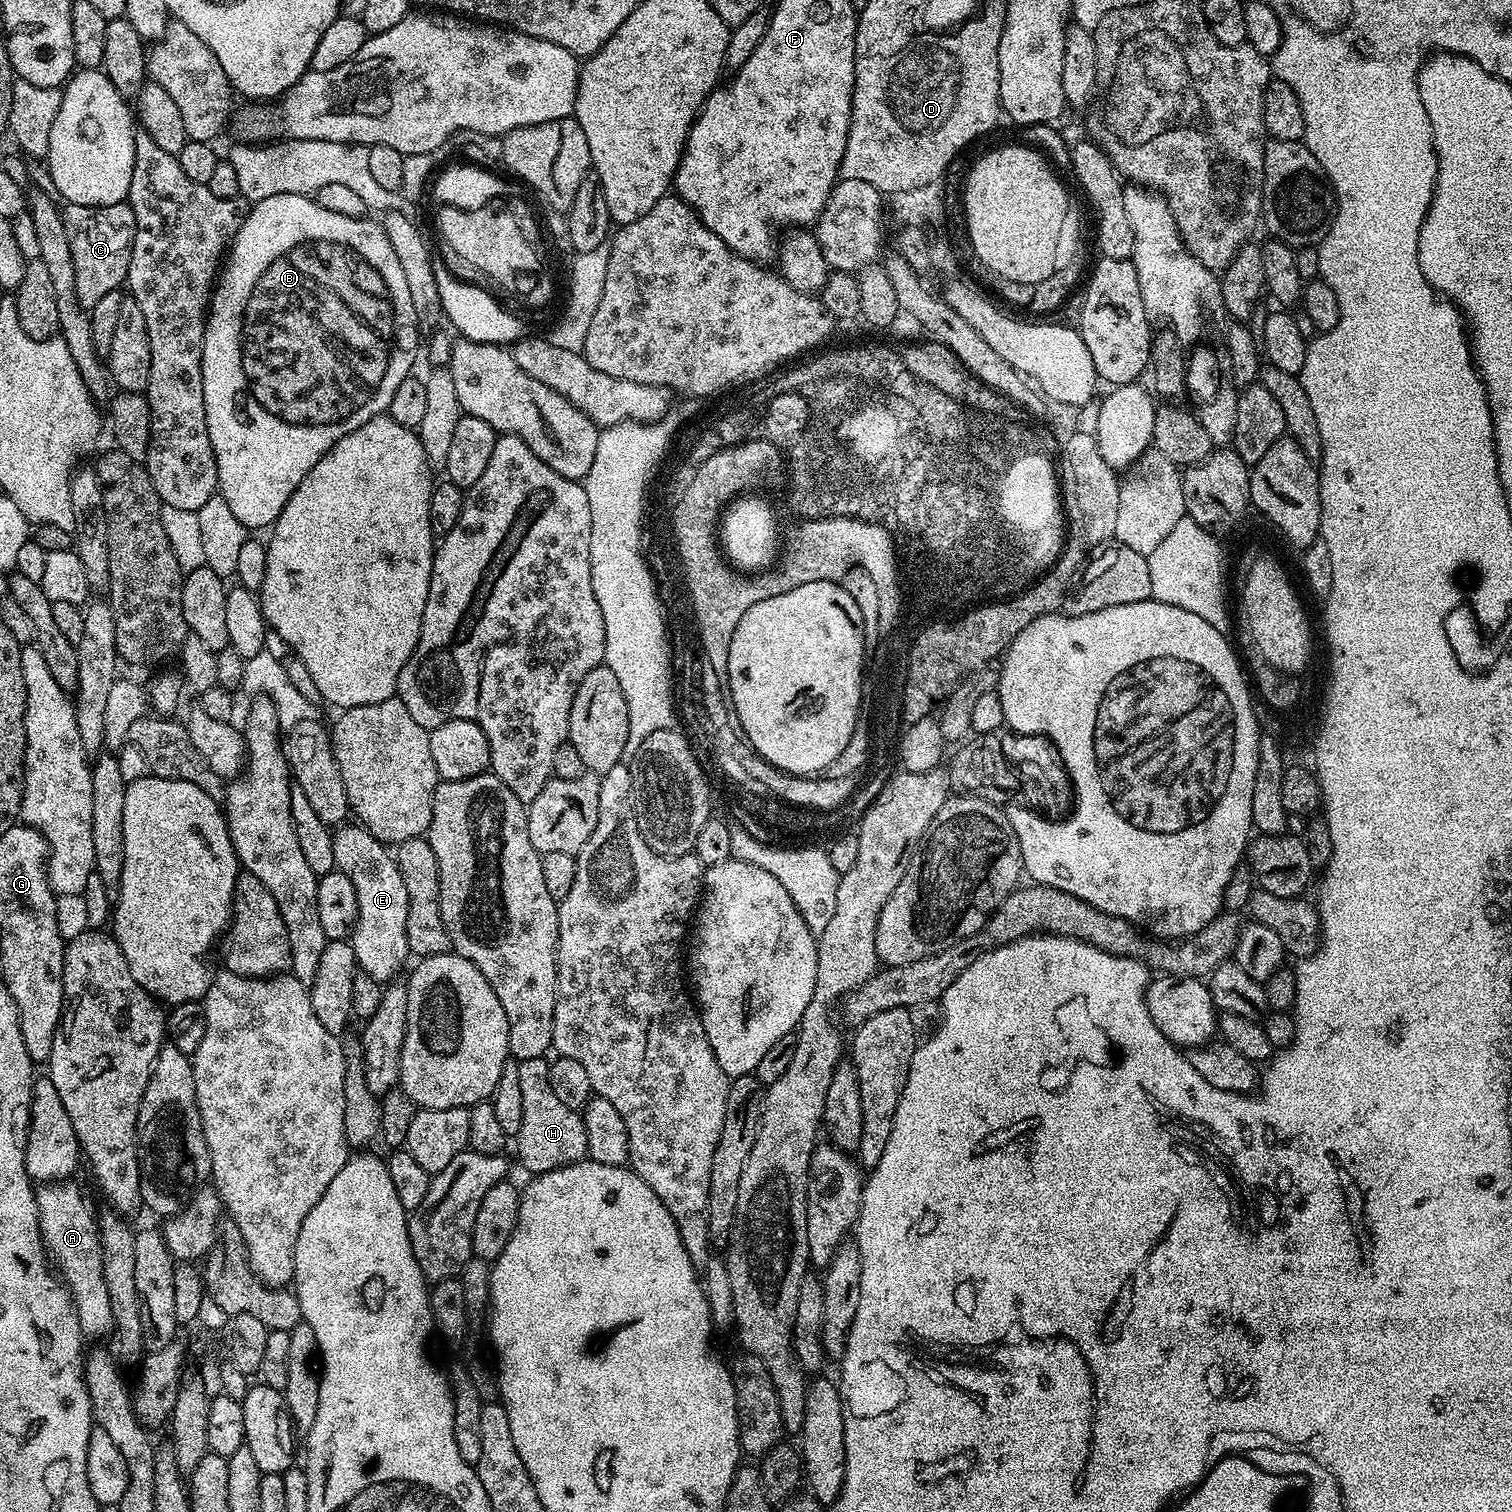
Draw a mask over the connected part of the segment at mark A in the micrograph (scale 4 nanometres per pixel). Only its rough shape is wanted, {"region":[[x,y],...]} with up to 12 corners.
{"region":[[76,1182],[36,1188],[44,1246],[85,1337],[113,1331],[102,1246]]}

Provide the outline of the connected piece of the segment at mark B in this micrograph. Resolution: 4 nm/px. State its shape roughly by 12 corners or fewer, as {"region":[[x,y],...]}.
{"region":[[253,203],[204,325],[249,530],[383,416],[422,332],[383,223]]}

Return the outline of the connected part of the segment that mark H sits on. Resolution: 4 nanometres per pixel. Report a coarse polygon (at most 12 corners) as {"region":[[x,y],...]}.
{"region":[[549,1061],[518,1063],[528,1174],[588,1155],[584,1117],[550,1090]]}

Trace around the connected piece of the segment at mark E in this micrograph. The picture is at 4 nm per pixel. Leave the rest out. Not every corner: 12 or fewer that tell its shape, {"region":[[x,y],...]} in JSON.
{"region":[[361,825],[334,833],[353,882],[350,943],[359,971],[401,975],[406,886],[387,845]]}

